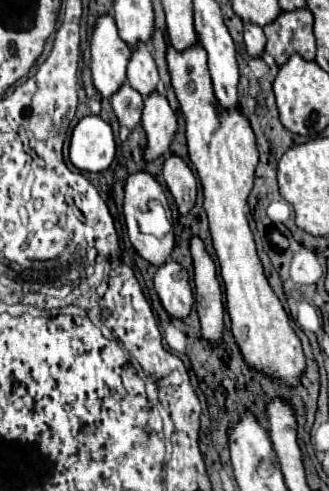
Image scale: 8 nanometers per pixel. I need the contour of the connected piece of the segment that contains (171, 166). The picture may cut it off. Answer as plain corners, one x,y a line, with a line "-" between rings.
167,154
163,164
163,178
177,202
179,212
181,214
189,212
189,208
195,202
195,188
197,188
197,180
189,164
177,154

